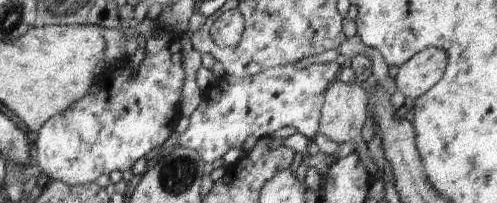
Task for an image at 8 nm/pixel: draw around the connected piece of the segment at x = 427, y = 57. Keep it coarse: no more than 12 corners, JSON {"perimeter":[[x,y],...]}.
{"perimeter":[[417,51],[394,77],[409,103],[442,78],[447,54]]}

